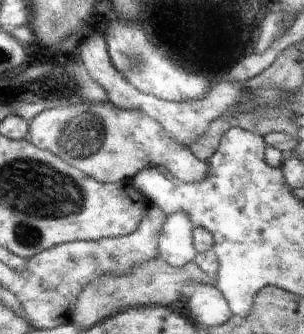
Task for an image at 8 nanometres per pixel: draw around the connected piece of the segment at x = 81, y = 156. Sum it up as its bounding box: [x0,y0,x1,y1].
[28,104,208,184]

